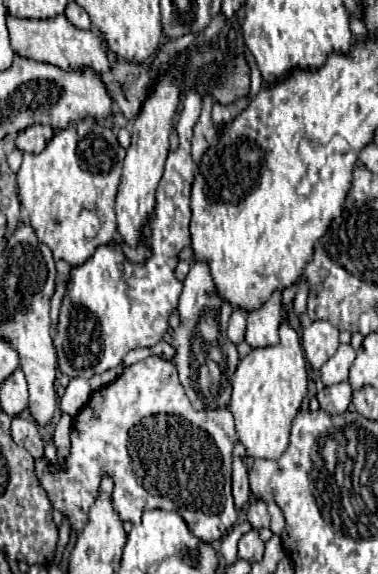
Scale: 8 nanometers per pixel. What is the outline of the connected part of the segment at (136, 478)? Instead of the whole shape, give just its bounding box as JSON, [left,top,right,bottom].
[36,355,238,543]

